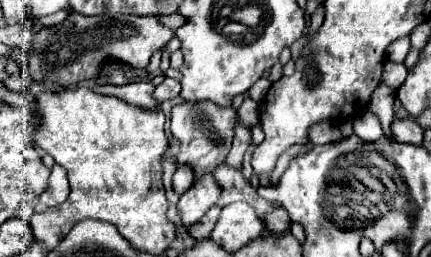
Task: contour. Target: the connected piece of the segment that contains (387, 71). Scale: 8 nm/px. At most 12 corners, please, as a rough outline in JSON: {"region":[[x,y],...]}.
{"region":[[384,63],[382,83],[398,89],[408,71],[404,63]]}

